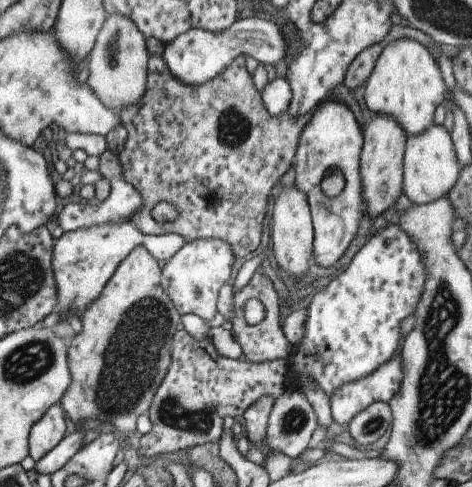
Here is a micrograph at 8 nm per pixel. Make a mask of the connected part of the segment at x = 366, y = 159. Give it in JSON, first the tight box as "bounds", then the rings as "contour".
{"bounds":[359,115,406,220],"contour":[[[373,115],[362,131],[362,145],[359,155],[361,194],[364,214],[373,220],[387,208],[392,208],[402,192],[402,156],[406,143],[403,129],[386,115]]]}

